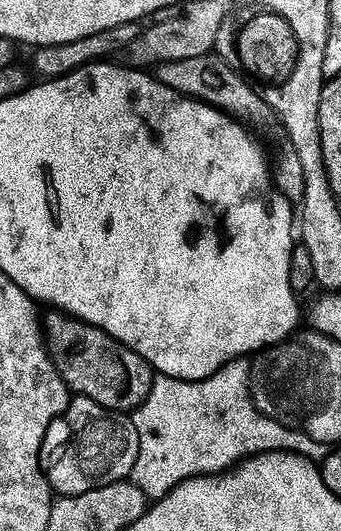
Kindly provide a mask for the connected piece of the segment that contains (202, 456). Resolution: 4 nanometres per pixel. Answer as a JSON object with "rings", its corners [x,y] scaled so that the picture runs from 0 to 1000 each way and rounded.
{"rings":[[[713,674],[666,682],[636,701],[575,719],[545,719],[522,708],[466,708],[437,731],[437,746],[390,776],[402,806],[402,866],[384,883],[384,910],[434,940],[481,938],[525,908],[581,900],[587,893],[651,893],[742,855],[780,855],[789,847],[836,847],[891,859],[921,857],[930,834],[906,819],[856,810],[827,795],[783,787],[736,755],[730,689]]]}

